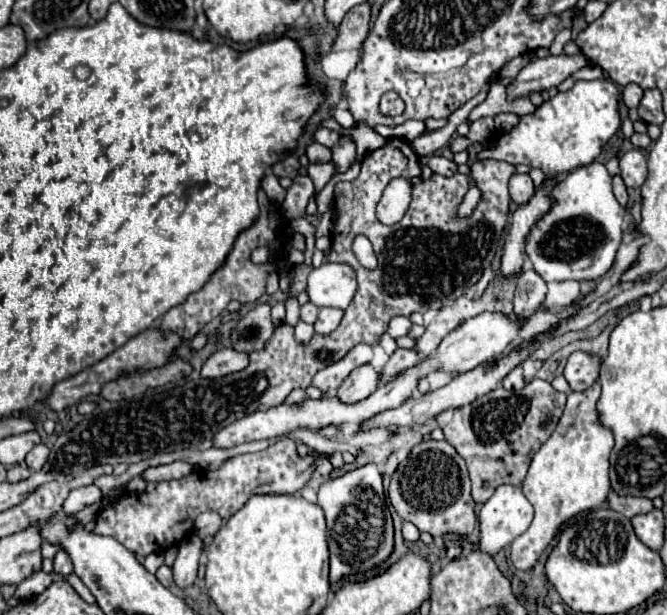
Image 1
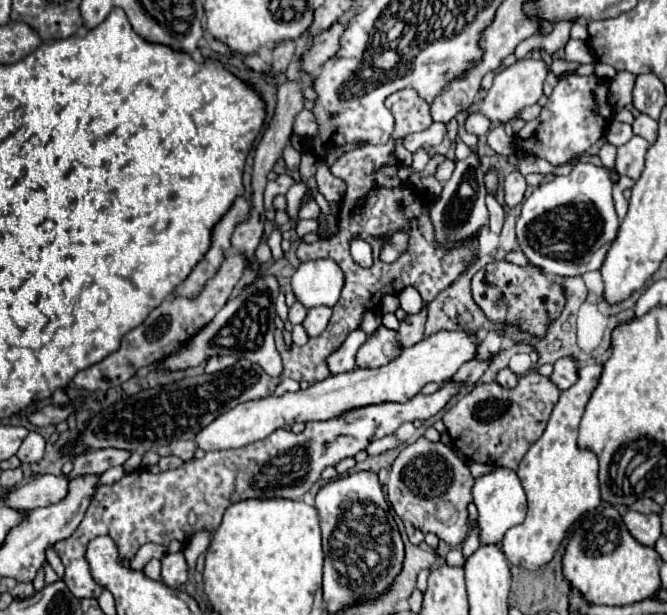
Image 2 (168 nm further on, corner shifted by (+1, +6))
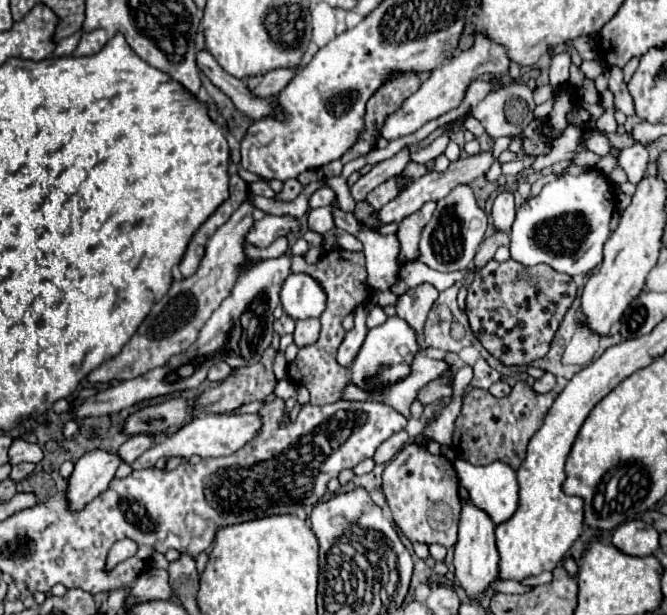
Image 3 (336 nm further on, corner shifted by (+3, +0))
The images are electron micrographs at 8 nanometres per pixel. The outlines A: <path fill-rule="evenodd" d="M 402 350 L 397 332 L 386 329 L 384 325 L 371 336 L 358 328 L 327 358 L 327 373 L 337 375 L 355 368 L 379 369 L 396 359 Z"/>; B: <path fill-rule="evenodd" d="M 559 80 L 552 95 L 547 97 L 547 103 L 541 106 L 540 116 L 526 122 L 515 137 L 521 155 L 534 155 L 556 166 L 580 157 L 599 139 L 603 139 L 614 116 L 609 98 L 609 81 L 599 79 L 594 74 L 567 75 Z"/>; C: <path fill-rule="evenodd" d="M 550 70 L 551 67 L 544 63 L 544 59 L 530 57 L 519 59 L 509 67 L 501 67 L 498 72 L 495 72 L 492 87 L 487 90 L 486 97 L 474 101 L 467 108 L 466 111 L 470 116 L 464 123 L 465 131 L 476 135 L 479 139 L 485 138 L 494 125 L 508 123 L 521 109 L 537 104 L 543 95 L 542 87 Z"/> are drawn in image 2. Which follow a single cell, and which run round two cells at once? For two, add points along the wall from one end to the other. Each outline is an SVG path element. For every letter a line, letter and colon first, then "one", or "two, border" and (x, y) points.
A: two, border (369, 336), (355, 352), (354, 361), (357, 367)
B: one
C: two, border (470, 114), (479, 111), (494, 124)

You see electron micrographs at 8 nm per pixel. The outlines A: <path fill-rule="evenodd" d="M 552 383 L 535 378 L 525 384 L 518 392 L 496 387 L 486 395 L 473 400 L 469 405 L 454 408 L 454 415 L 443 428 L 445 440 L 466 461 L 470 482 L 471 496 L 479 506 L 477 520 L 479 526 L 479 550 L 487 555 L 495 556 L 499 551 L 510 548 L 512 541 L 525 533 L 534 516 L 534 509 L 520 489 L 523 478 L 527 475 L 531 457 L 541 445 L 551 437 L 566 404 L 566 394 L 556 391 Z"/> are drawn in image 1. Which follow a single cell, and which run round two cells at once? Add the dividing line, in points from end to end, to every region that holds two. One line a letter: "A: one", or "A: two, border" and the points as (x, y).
A: two, border (519, 486), (509, 483), (500, 484), (487, 500), (478, 505)

